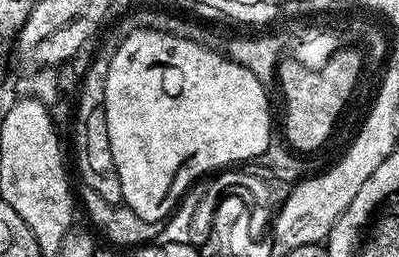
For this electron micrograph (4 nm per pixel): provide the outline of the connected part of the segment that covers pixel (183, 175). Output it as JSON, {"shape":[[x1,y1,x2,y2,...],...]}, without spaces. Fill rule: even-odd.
{"shape":[[136,30,121,40,105,78,105,121,109,125,113,165,117,165,117,177,121,177,123,203,145,221,159,223,179,207,194,179,210,171,246,164,246,159,258,160,273,143,267,90,249,69,185,37]]}

